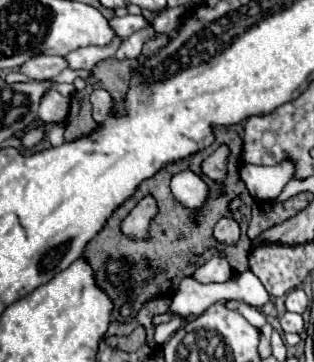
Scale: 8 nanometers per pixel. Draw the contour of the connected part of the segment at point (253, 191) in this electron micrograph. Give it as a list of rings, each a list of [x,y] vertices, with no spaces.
[[[285,158],[277,166],[242,165],[240,168],[241,179],[244,180],[249,193],[259,201],[274,201],[285,184],[293,178],[295,166]]]

